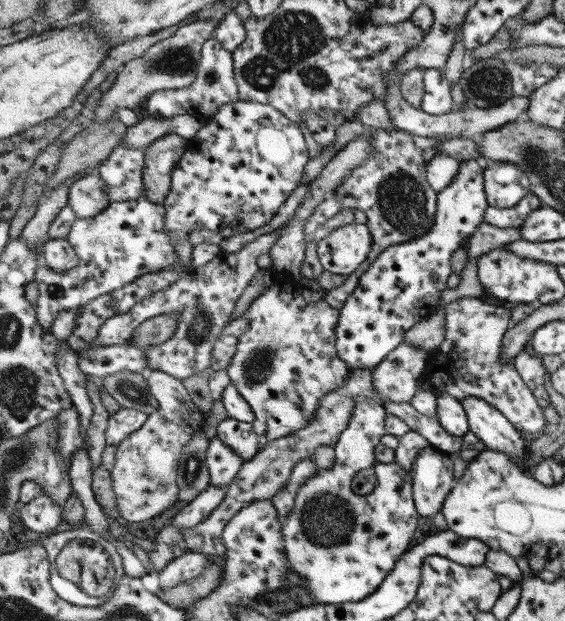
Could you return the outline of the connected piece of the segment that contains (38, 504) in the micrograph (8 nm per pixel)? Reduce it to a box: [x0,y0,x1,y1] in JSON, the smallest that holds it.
[20,493,63,536]

